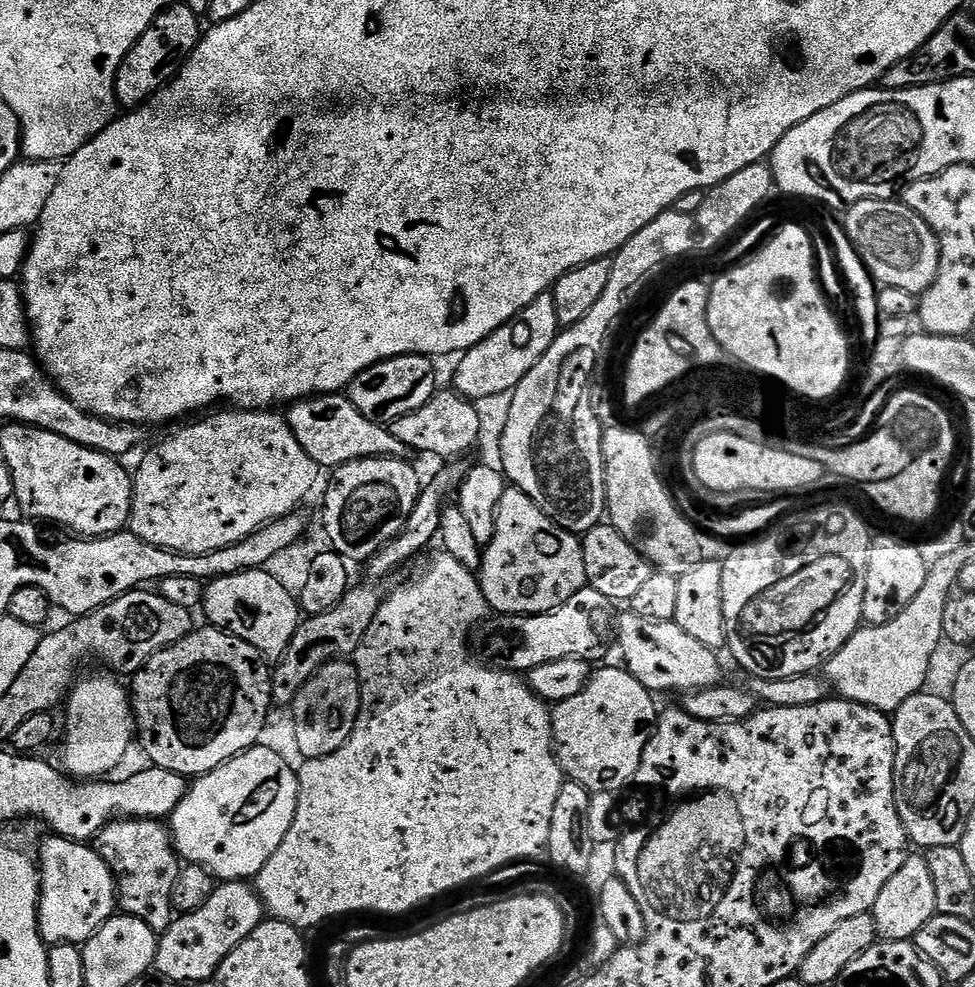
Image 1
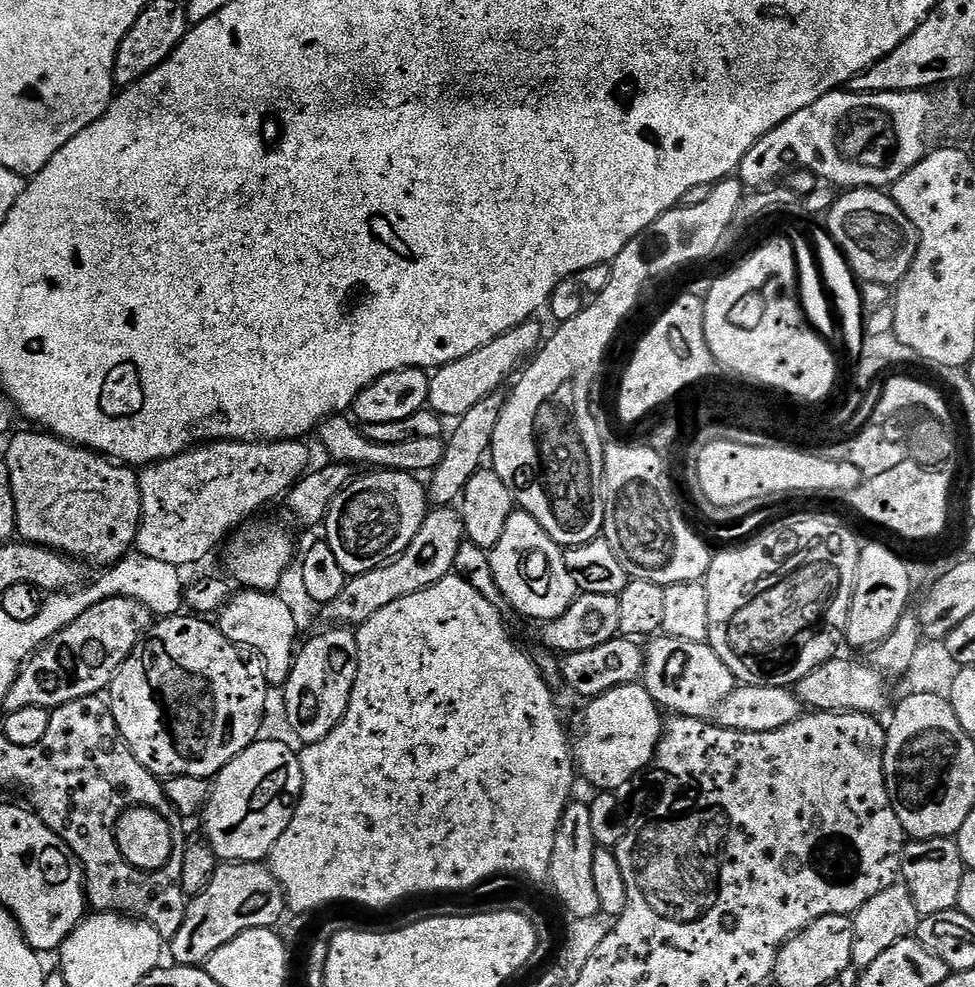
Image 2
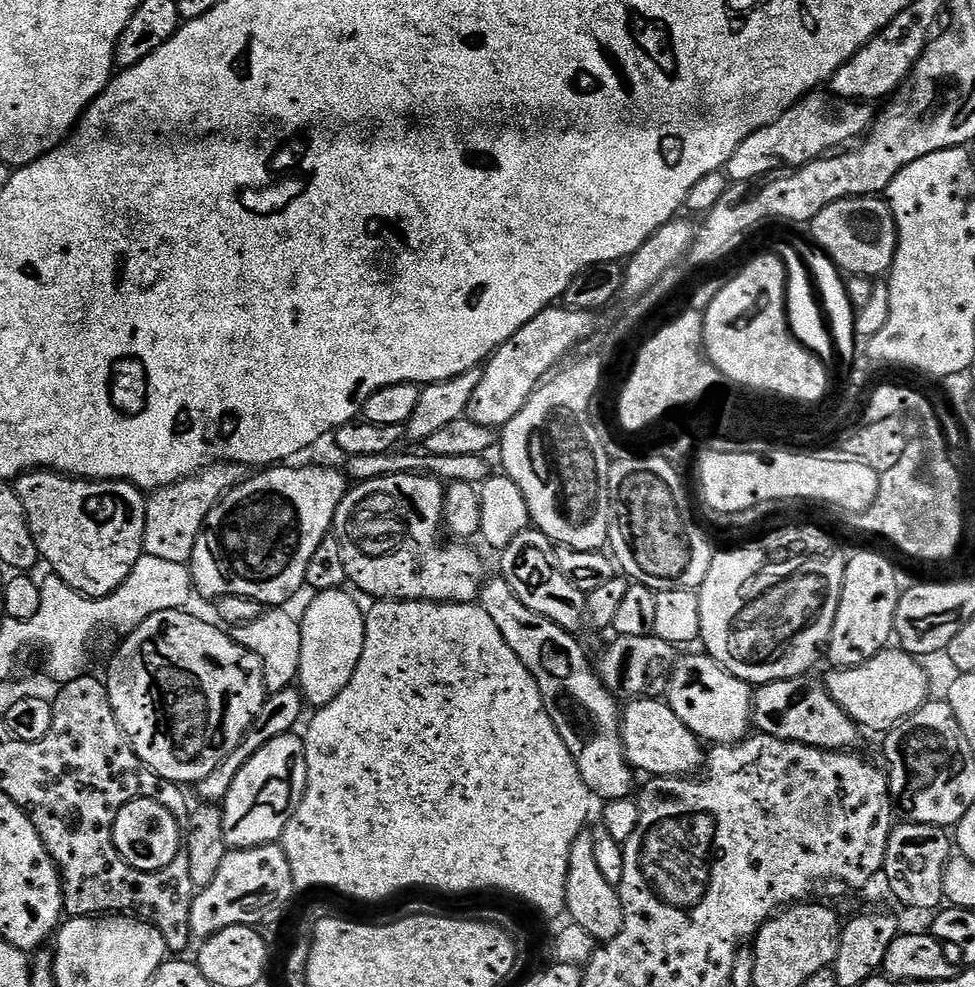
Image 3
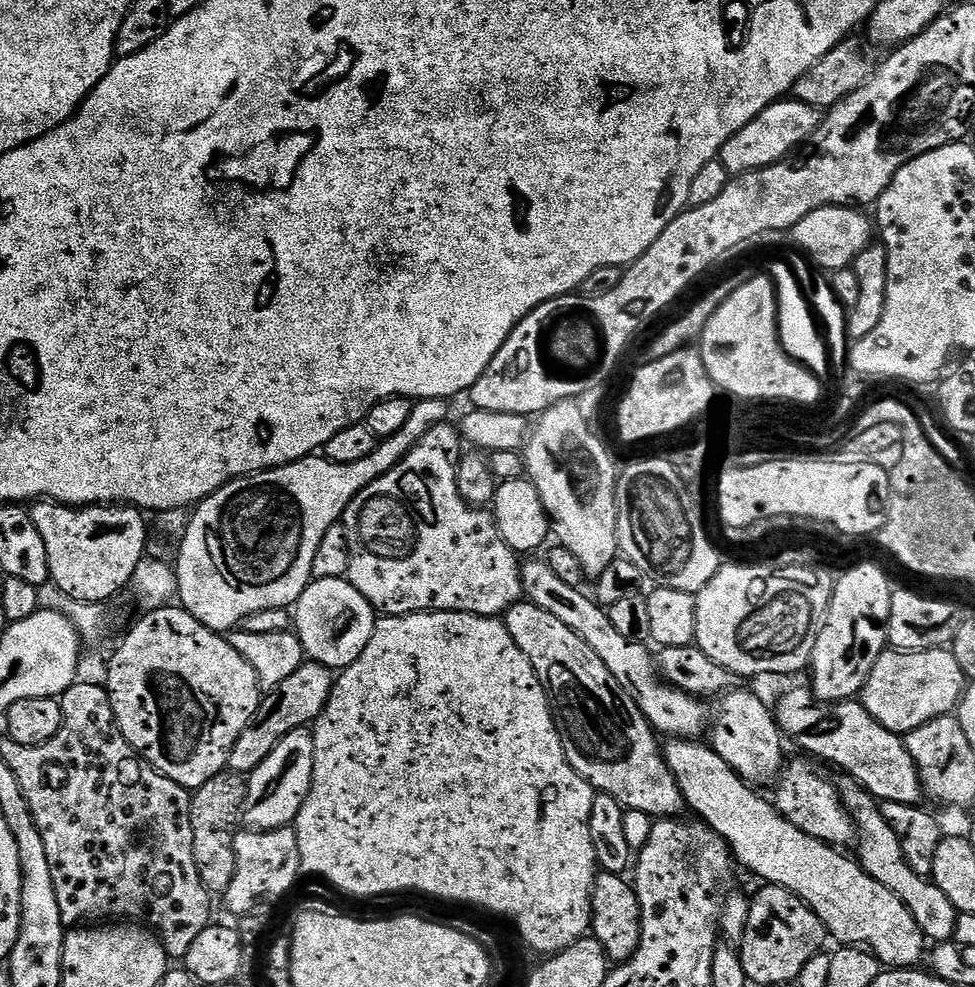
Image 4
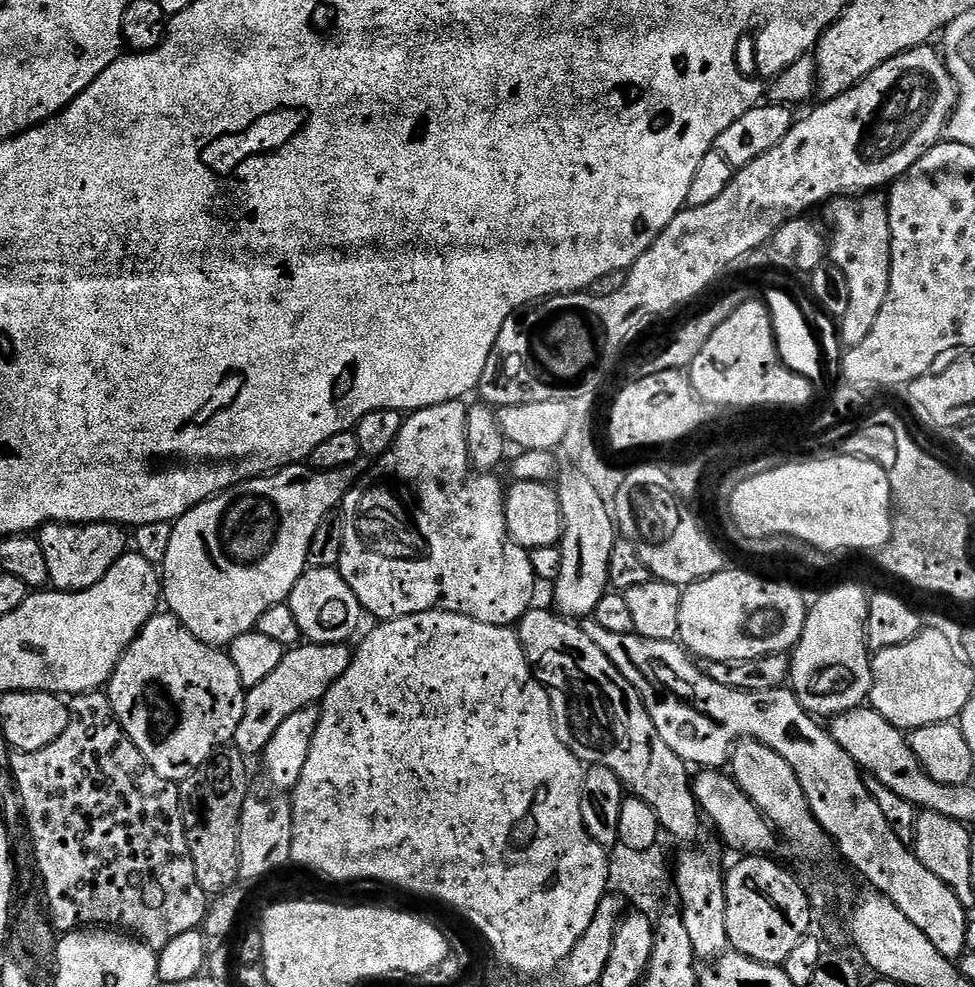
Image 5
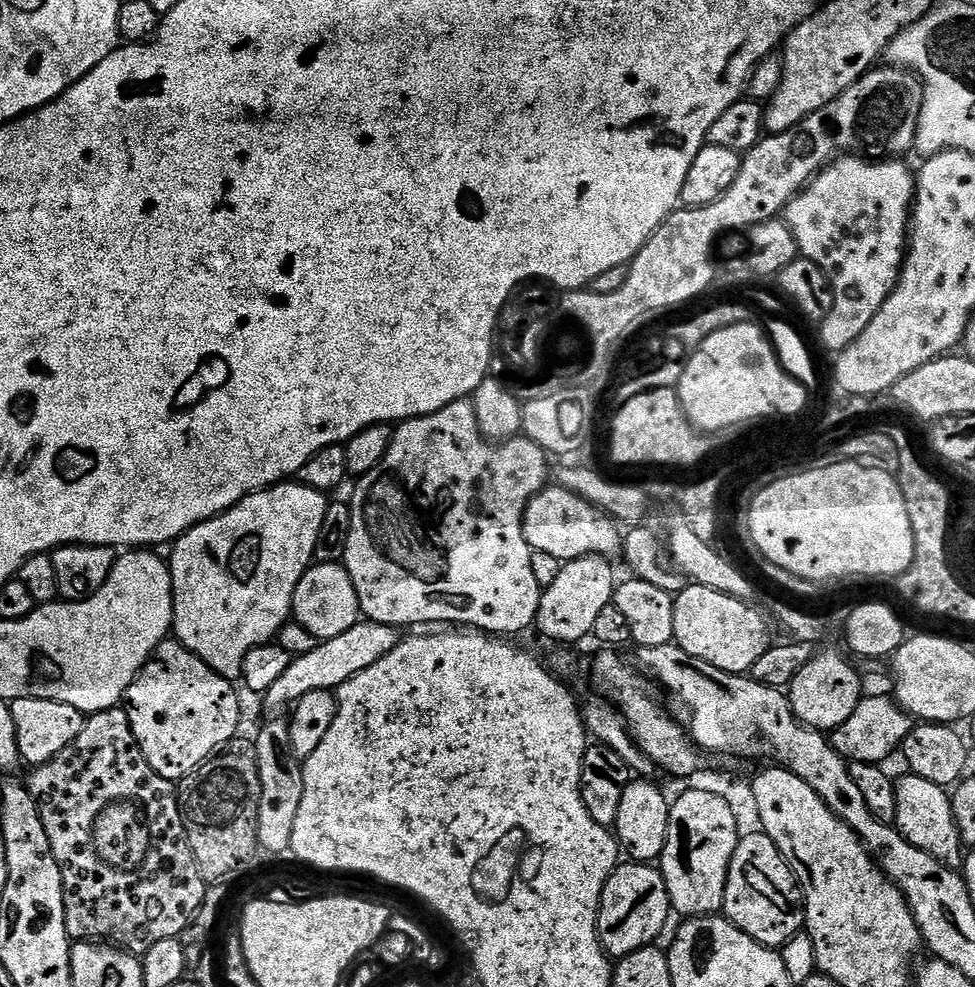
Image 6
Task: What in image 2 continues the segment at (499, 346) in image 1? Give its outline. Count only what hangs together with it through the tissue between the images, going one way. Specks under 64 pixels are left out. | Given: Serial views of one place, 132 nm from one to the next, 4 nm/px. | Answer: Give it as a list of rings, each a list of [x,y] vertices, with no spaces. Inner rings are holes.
[[[535,319],[525,320],[517,328],[503,332],[486,346],[474,350],[474,354],[466,354],[466,358],[458,358],[435,369],[428,382],[427,407],[441,418],[459,418],[474,410],[474,406],[478,406],[478,402],[486,397],[497,395],[501,391],[499,388],[504,383],[507,385],[517,375],[526,358],[541,347],[542,335],[540,336],[540,328],[536,323]]]

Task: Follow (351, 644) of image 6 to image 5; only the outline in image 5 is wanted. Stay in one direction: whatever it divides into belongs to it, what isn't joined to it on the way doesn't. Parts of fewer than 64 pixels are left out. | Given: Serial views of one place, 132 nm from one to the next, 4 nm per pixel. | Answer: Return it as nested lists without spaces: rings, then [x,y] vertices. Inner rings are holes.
[[[304,642],[287,649],[282,662],[278,664],[278,670],[274,670],[270,678],[258,682],[258,686],[247,689],[242,722],[238,722],[234,737],[235,751],[245,758],[259,757],[266,750],[270,738],[274,738],[278,726],[286,722],[286,718],[298,714],[298,710],[319,705],[323,701],[330,686],[334,686],[334,682],[338,682],[338,678],[346,674],[353,655],[353,649],[348,644]]]

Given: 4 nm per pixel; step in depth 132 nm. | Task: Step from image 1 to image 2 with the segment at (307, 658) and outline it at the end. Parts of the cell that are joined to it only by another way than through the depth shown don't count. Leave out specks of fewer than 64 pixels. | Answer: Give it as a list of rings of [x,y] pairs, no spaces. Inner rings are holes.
[[[452,506],[433,507],[402,555],[395,560],[389,560],[382,568],[351,577],[345,583],[342,594],[338,594],[334,602],[323,605],[322,612],[329,620],[327,623],[332,626],[359,626],[374,618],[378,610],[390,606],[390,602],[398,602],[398,598],[406,598],[410,594],[426,590],[442,578],[453,575],[458,550],[465,543],[464,519],[459,511]]]

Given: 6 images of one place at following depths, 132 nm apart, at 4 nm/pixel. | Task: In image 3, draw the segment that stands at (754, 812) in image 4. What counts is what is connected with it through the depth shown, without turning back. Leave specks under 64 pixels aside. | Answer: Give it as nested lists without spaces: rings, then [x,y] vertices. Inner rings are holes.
[[[636,698],[622,708],[620,733],[628,763],[637,773],[649,772],[652,778],[688,778],[705,767],[706,752],[702,742],[660,698]]]

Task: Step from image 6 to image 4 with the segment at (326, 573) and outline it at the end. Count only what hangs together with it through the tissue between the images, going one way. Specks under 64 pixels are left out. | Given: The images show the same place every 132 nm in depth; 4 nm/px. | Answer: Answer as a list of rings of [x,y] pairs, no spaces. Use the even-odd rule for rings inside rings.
[[[347,579],[312,580],[294,605],[294,631],[302,642],[305,657],[333,670],[348,668],[360,657],[366,642],[370,642],[370,634],[374,634],[377,619],[370,602]]]

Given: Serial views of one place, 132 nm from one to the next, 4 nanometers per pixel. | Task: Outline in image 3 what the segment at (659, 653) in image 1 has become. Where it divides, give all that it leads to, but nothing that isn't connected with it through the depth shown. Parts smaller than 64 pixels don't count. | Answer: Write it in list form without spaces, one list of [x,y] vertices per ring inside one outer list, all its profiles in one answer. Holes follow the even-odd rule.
[[[681,655],[677,659],[672,667],[672,675],[668,678],[666,703],[701,742],[708,743],[709,740],[712,746],[739,744],[753,727],[753,685],[727,672],[714,657],[699,655]]]

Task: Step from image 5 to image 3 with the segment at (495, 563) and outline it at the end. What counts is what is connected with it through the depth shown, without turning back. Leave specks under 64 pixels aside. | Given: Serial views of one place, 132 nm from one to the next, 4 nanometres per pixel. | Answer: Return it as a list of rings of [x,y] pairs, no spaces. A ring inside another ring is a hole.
[[[383,476],[377,480],[366,480],[349,487],[348,492],[342,498],[342,502],[336,507],[336,519],[334,521],[334,535],[338,538],[338,546],[342,546],[342,562],[346,566],[346,574],[353,589],[361,588],[366,595],[376,600],[428,600],[434,606],[468,606],[479,597],[480,589],[486,583],[484,576],[484,560],[475,552],[460,542],[451,542],[445,548],[436,548],[436,539],[442,533],[444,522],[444,489],[445,485],[438,480],[431,480],[428,476]]]

